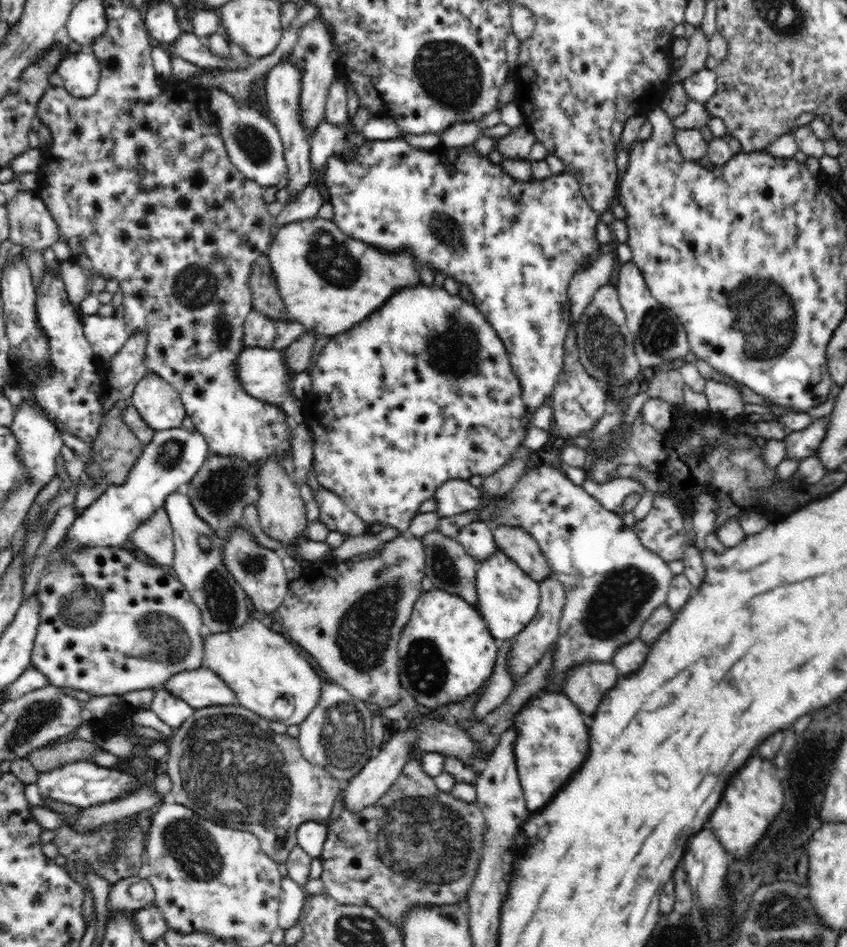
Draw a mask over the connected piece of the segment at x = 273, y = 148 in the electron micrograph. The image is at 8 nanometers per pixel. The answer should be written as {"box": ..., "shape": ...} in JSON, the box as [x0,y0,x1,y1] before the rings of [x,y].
{"box":[208,87,287,187],"shape":[[[219,87],[209,88],[208,108],[216,116],[217,127],[228,153],[232,166],[260,186],[282,187],[286,177],[287,166],[284,160],[284,147],[280,133],[272,119],[249,102],[238,103],[234,97]]]}

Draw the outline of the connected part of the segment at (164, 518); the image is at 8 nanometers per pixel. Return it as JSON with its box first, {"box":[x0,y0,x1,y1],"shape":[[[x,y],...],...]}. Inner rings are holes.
{"box":[129,506,175,567],"shape":[[[160,506],[148,520],[142,522],[129,537],[132,546],[162,567],[172,567],[175,545],[168,513]]]}

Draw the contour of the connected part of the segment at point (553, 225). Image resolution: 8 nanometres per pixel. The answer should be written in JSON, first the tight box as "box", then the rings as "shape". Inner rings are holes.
{"box":[325,138,599,413],"shape":[[[390,138],[390,140],[366,140],[358,147],[358,152],[352,160],[344,160],[336,152],[326,162],[325,184],[328,197],[333,206],[332,221],[344,231],[344,234],[356,240],[378,247],[388,253],[399,253],[406,249],[414,251],[416,257],[416,269],[428,265],[436,274],[437,280],[452,276],[459,286],[468,285],[468,290],[474,295],[473,303],[482,311],[488,323],[496,329],[496,333],[506,350],[512,370],[518,377],[521,386],[522,401],[526,404],[528,413],[536,413],[536,410],[552,395],[556,382],[560,379],[564,362],[564,339],[570,323],[571,302],[567,295],[570,279],[576,271],[584,271],[588,268],[589,260],[598,258],[597,250],[599,242],[596,238],[596,224],[598,224],[598,213],[590,206],[581,194],[578,179],[570,171],[562,171],[557,175],[540,180],[538,184],[528,184],[528,194],[520,194],[526,190],[526,182],[516,180],[508,176],[499,164],[492,163],[487,156],[479,155],[473,146],[466,148],[448,148],[438,145],[428,151],[413,147],[404,138]]]}

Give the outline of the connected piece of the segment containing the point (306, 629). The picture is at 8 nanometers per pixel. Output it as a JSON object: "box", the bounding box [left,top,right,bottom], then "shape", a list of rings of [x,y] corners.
{"box":[277,534,425,710],"shape":[[[401,534],[383,546],[377,555],[358,562],[312,562],[302,568],[299,578],[289,583],[283,603],[277,608],[281,616],[277,627],[288,632],[290,640],[304,648],[331,681],[338,682],[354,698],[378,704],[380,710],[394,706],[401,699],[399,638],[416,600],[423,593],[421,582],[425,576],[424,545],[418,538]]]}

